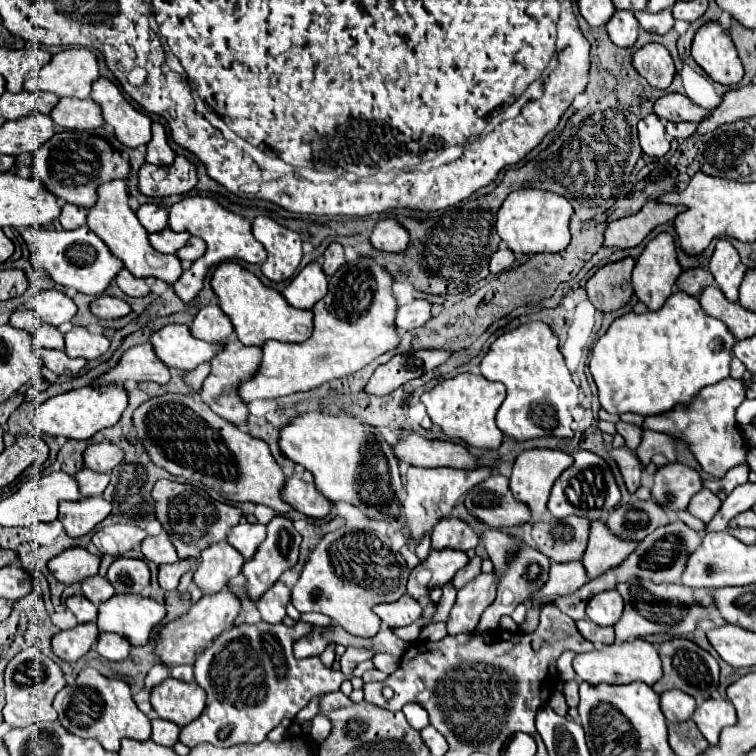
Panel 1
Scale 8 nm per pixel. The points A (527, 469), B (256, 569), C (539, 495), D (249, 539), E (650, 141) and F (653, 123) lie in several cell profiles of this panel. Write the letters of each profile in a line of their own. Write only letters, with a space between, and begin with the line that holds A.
A C
B
D
E F

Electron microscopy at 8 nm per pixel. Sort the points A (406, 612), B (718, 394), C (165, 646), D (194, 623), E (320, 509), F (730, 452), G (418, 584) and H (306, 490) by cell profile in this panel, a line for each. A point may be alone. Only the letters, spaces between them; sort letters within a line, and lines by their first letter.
A
B F
C D
E H
G

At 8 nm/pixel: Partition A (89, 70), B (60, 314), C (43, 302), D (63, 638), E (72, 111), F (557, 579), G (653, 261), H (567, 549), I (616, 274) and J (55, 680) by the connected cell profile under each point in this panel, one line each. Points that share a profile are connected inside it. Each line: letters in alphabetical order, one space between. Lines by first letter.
A
B C
D
E
F
G
H
I
J

